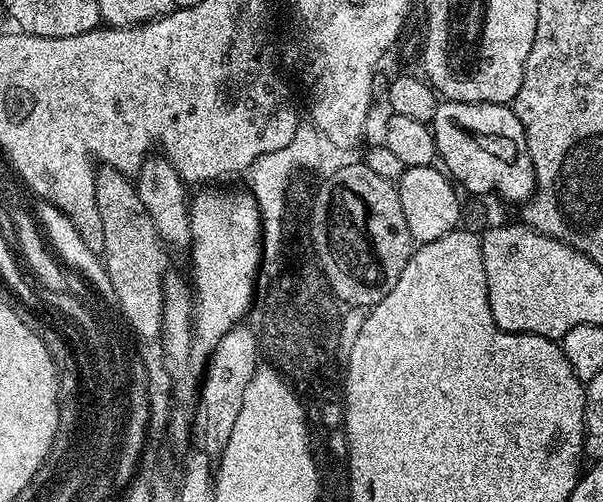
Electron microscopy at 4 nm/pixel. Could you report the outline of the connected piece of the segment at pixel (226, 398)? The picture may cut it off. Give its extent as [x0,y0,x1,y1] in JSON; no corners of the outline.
[197,325,261,461]

